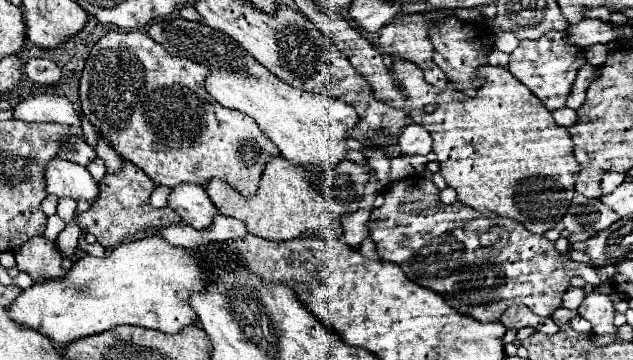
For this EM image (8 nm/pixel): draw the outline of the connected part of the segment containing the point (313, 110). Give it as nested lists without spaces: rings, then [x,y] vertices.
[[[170,17],[156,21],[148,27],[148,35],[160,43],[168,53],[206,65],[212,73],[206,79],[208,93],[224,107],[248,113],[264,131],[264,135],[276,143],[280,153],[294,165],[324,165],[334,169],[346,153],[344,131],[358,123],[358,113],[342,99],[328,95],[304,93],[282,83],[266,67],[256,63],[244,47],[240,47],[230,35],[224,35],[208,25]]]

